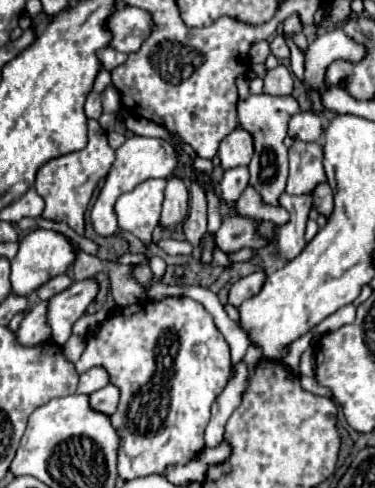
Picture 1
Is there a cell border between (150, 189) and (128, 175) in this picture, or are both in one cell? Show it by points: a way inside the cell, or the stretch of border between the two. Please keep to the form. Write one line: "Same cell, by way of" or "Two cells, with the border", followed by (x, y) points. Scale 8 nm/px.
Two cells, with the border (118, 229), (118, 220), (115, 212), (117, 200), (124, 193), (133, 191), (145, 180), (151, 178), (168, 179)

